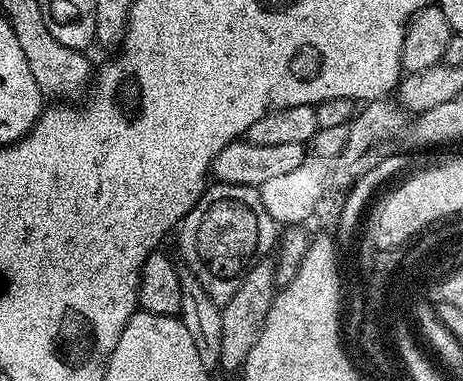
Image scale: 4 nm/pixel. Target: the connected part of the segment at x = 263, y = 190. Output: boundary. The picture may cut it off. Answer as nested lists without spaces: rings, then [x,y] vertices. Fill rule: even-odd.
[[[348,127],[320,128],[310,143],[310,153],[298,168],[266,180],[266,184],[259,186],[262,204],[266,204],[266,212],[277,224],[284,226],[298,226],[307,223],[307,218],[320,206],[320,201],[326,198],[326,187],[329,185],[330,167],[348,139]]]

